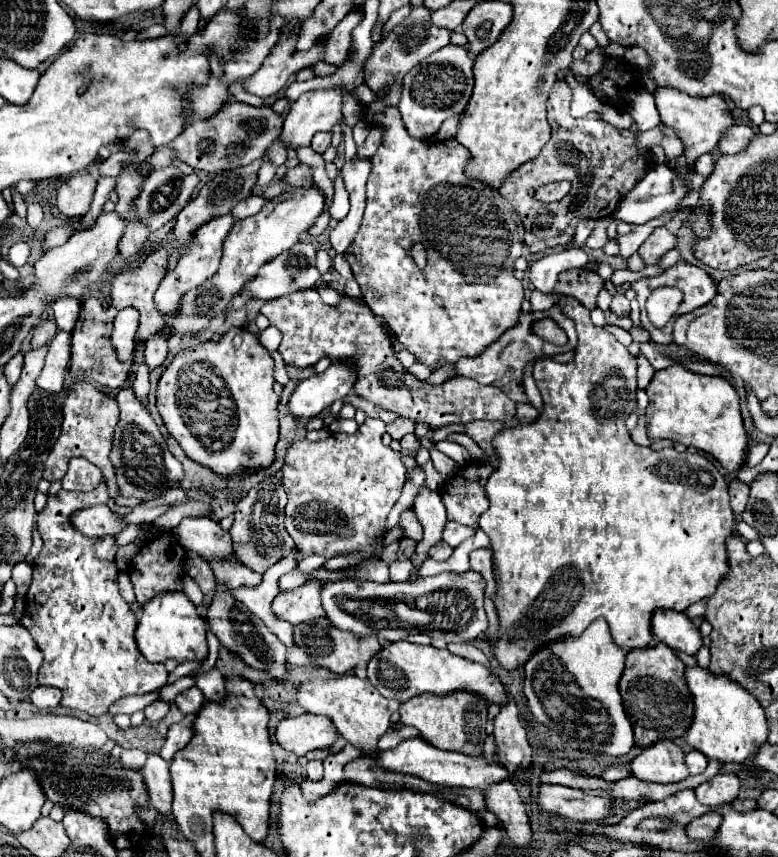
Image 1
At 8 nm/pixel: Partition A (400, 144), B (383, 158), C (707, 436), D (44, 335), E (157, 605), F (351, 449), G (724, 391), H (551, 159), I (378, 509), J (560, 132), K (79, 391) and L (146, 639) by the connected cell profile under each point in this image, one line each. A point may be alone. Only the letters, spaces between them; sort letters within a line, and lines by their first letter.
A B
C G
D
E L
F I
H J
K

